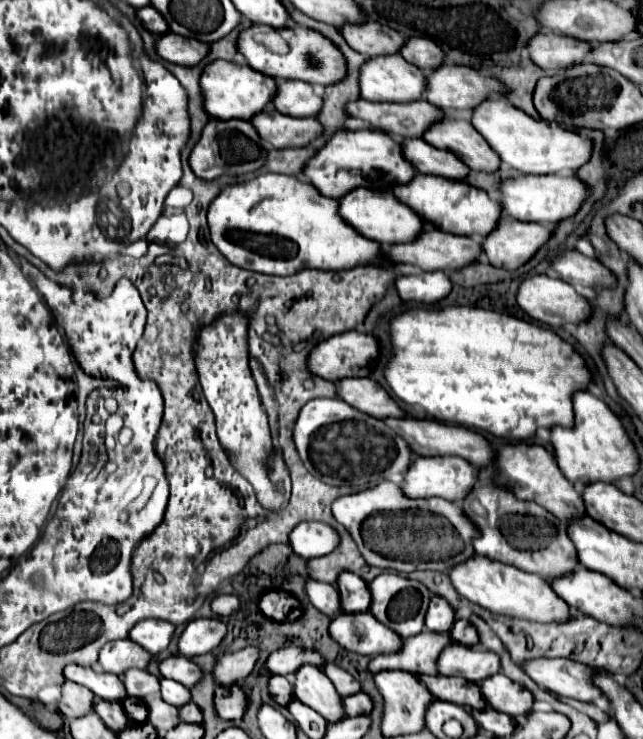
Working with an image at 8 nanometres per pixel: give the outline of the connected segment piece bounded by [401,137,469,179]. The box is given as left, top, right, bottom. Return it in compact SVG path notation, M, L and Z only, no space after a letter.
M421 137L405 139L401 143L401 153L419 173L441 175L447 179L465 179L469 173L469 169L455 155L451 155L451 151L435 149Z

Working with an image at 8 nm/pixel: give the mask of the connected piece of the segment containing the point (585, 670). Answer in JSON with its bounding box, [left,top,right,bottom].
[521,659,601,701]

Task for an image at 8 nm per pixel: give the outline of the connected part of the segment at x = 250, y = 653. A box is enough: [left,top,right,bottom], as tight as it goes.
[213,647,259,687]

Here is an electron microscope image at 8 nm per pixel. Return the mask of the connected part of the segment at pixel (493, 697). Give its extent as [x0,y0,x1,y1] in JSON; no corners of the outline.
[481,673,533,717]

